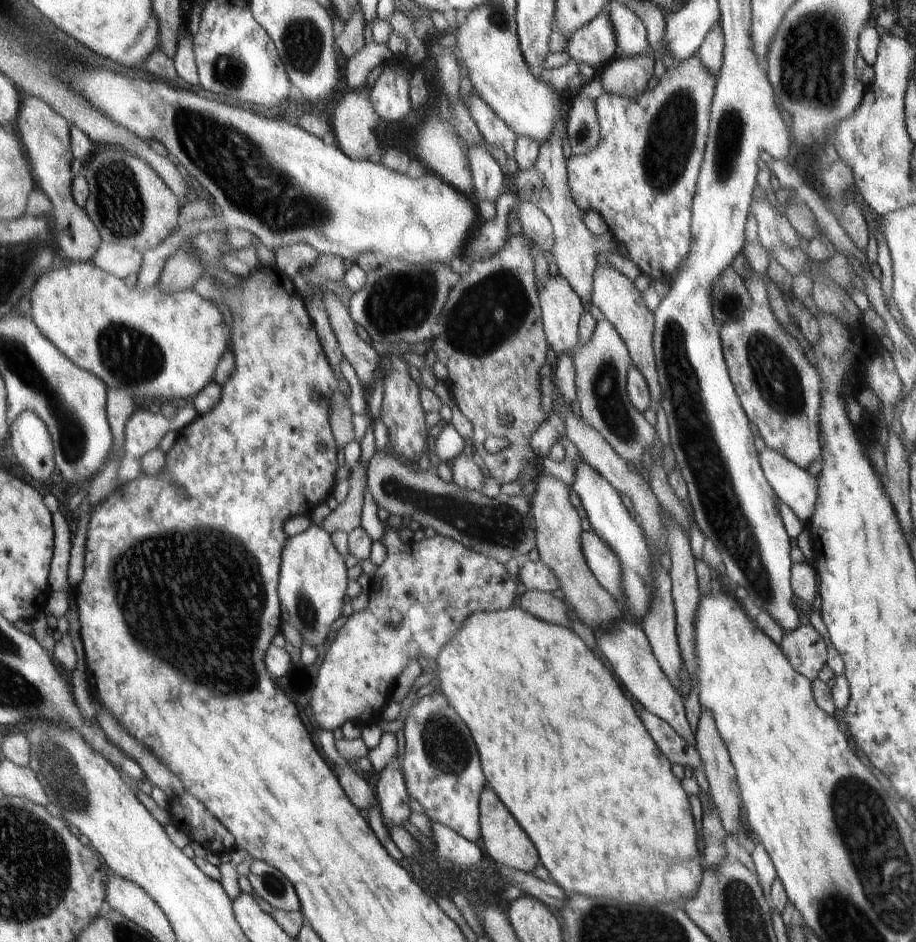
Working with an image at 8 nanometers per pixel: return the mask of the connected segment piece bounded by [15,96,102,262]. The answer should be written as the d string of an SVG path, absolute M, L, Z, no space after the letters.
M29 96L21 102L18 109L16 126L19 140L30 163L31 174L36 187L41 189L53 204L53 237L62 259L74 262L90 262L102 244L101 236L87 212L78 206L71 193L73 175L70 166L75 160L70 146L70 123L56 114L42 99Z

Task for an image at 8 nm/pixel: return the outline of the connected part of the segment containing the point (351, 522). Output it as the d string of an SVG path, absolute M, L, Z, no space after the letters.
M361 462L350 473L349 491L345 501L340 503L319 524L328 534L341 530L346 534L360 527L360 514L364 498L364 486L367 483L367 470Z

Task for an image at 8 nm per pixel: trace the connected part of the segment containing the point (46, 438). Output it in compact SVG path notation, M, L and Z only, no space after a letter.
M24 411L10 425L10 446L22 470L38 482L48 480L55 469L53 440L46 423L32 411Z

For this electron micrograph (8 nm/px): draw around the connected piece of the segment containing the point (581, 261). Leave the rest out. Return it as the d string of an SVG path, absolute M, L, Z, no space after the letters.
M560 123L553 126L549 139L539 145L539 155L537 156L534 166L530 170L519 171L515 175L516 192L520 201L528 201L534 204L536 208L550 219L555 234L555 243L552 254L554 255L558 272L562 275L572 287L572 290L581 298L582 302L591 300L593 291L593 274L597 265L596 255L604 248L614 246L617 250L618 241L614 239L609 232L606 234L608 240L597 238L588 231L582 221L582 213L576 206L567 181L567 168L565 158L562 155L562 136L560 136Z

